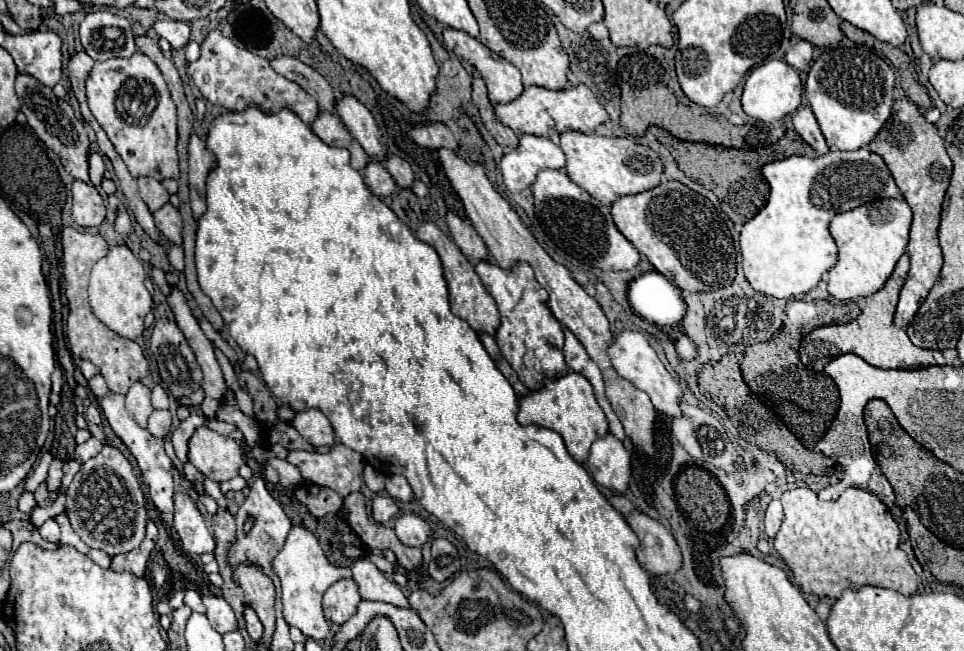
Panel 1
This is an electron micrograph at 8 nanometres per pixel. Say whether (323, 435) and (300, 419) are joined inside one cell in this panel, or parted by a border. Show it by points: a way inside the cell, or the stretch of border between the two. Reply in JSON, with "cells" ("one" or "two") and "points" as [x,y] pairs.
{"cells":"one","points":[[307,432]]}

